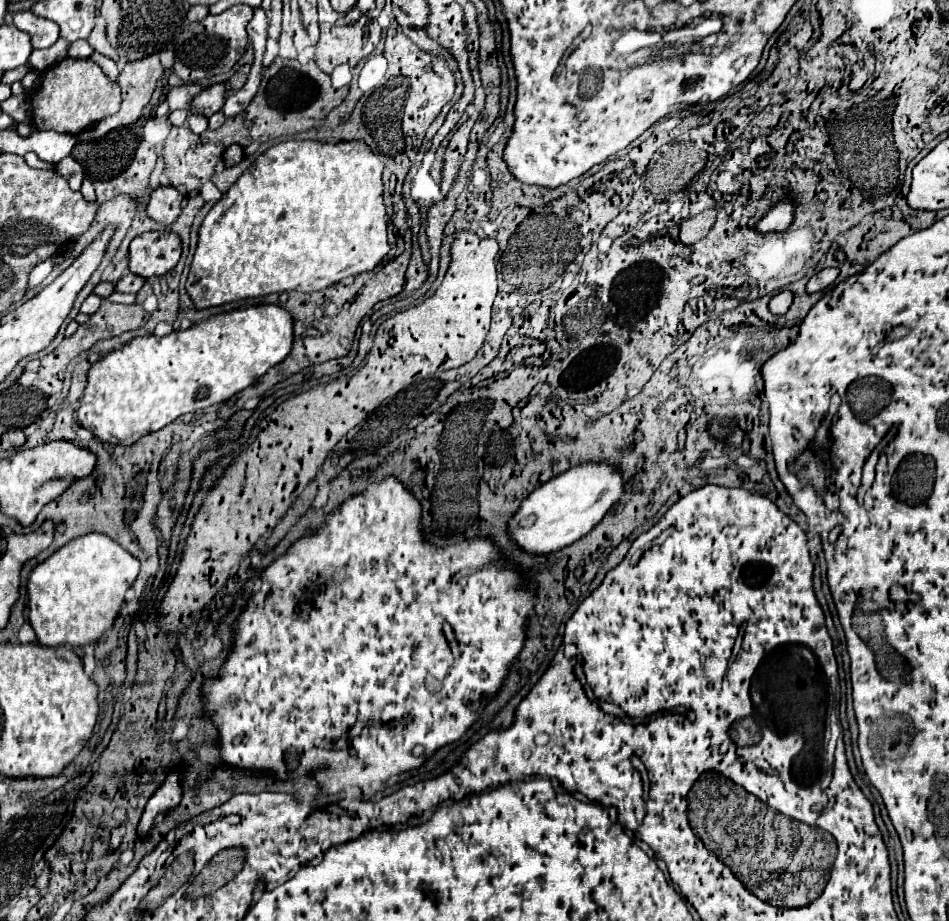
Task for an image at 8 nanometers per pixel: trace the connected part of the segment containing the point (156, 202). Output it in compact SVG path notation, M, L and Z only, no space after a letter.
M158 186L150 194L146 212L156 222L172 224L182 210L182 200L184 200L184 196L174 186Z

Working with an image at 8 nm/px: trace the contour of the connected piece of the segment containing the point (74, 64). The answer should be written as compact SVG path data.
M64 58L44 72L38 92L32 94L32 122L38 130L78 134L96 120L114 114L120 102L118 84L112 84L94 60Z

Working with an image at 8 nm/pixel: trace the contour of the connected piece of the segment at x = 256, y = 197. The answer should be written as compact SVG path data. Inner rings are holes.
M288 140L280 142L272 148L268 148L262 156L256 158L250 170L246 170L232 186L230 190L216 202L216 206L208 212L200 226L200 236L198 236L198 248L190 266L190 276L186 282L186 292L194 300L196 308L212 308L212 306L222 306L228 302L238 302L246 298L258 298L266 296L272 292L318 292L328 286L338 284L346 276L356 276L360 272L372 270L390 250L388 246L388 214L386 206L382 202L382 192L384 192L384 182L382 182L382 168L384 164L380 158L362 142L362 140L352 140L352 142L336 142L336 144L324 144L324 142L314 142L314 140Z

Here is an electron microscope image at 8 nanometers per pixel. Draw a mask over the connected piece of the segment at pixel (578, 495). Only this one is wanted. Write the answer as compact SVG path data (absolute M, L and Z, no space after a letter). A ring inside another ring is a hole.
M584 464L570 468L536 488L524 504L520 504L516 516L508 520L508 536L528 554L558 552L588 534L606 516L608 508L622 496L622 492L622 476L608 464Z

